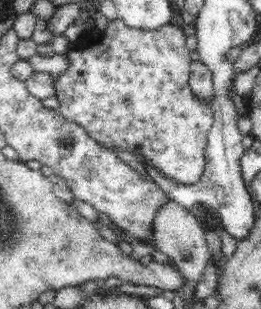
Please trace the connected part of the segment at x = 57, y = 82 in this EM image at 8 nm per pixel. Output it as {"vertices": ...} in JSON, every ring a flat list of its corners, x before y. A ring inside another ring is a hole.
{"vertices":[[114,18,100,32,98,28,80,36,70,44,64,58,68,66,62,74,52,76,54,96,58,98,58,112,78,126,82,126,90,138,108,150,126,150,142,156,146,166,158,170,162,176,180,182,182,186,196,184,206,170,206,146,208,134,214,124,212,98,200,100,190,88,190,64,192,52,186,48,186,34,180,24,164,24,158,30,136,30,126,26,122,18]]}

